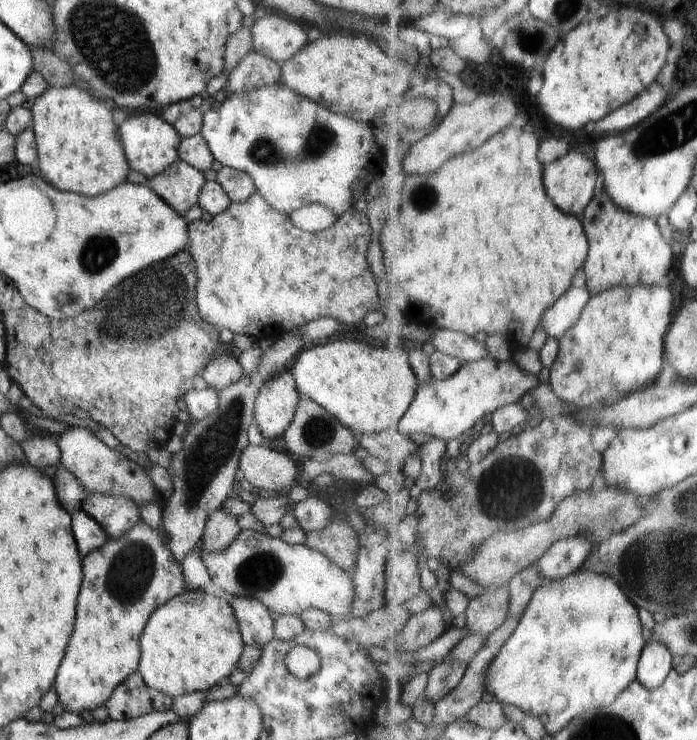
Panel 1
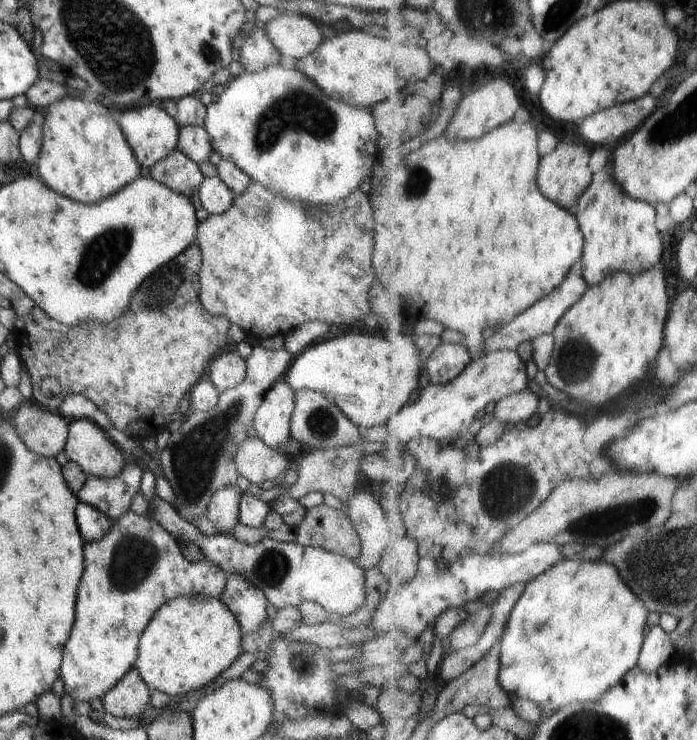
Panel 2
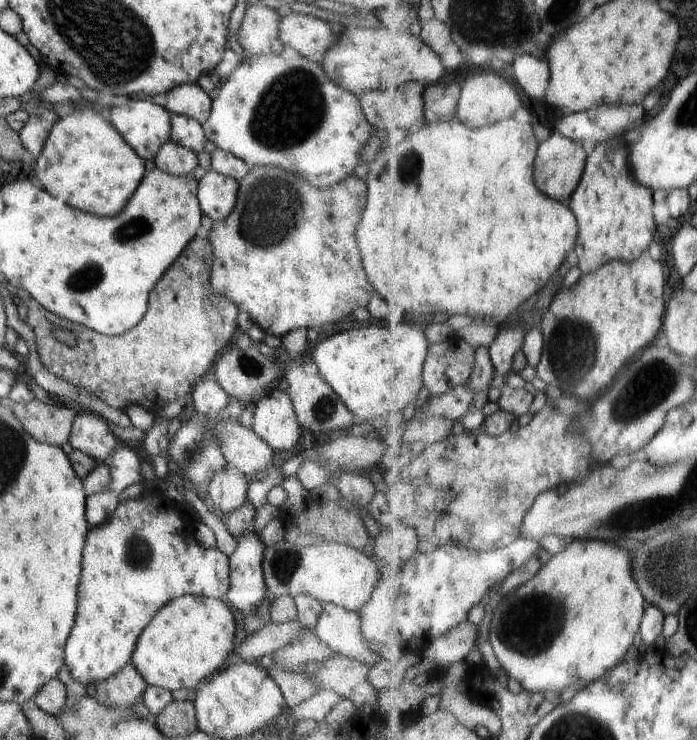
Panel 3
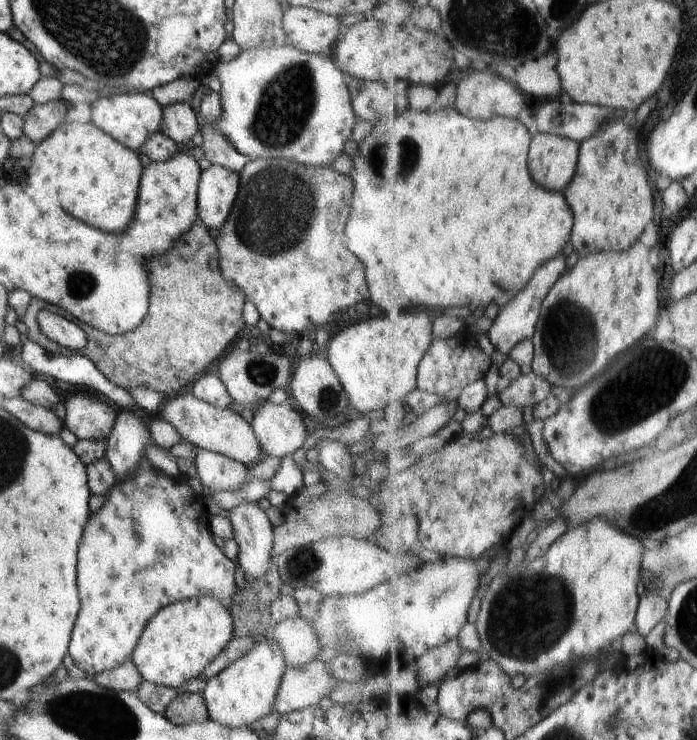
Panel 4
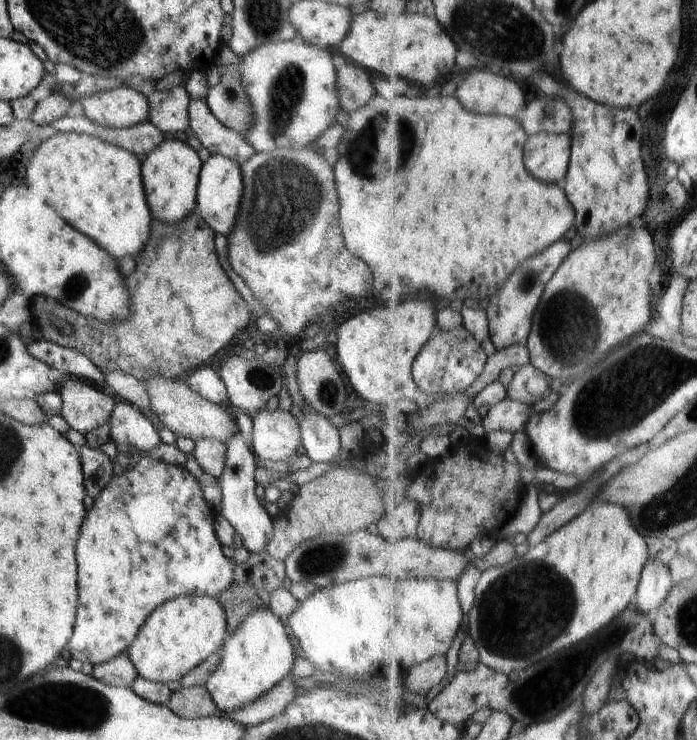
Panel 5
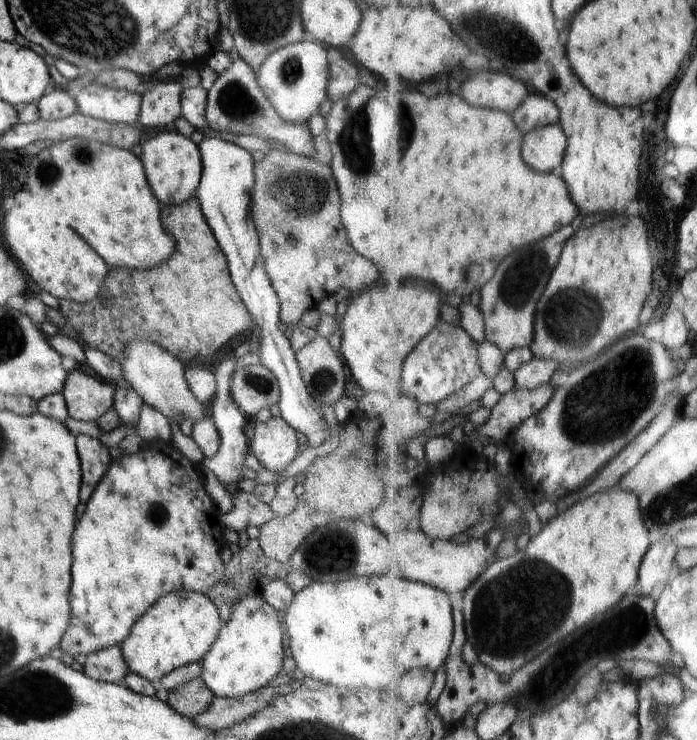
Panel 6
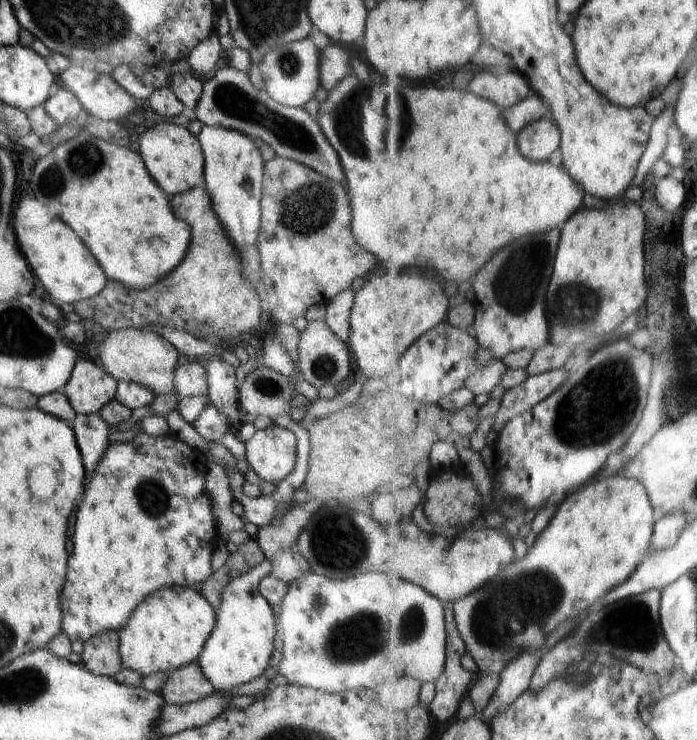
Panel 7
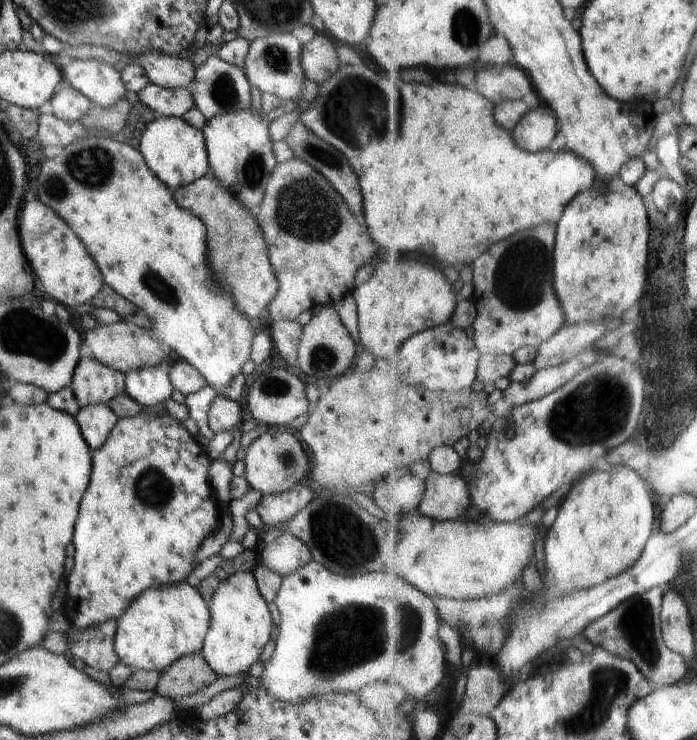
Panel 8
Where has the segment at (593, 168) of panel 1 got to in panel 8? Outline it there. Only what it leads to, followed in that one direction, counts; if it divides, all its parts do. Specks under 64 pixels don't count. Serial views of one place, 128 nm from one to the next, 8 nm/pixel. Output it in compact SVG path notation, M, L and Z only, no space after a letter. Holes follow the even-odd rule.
M543 102L524 116L524 120L513 130L518 144L526 146L526 150L550 148L558 132L561 133L557 115Z

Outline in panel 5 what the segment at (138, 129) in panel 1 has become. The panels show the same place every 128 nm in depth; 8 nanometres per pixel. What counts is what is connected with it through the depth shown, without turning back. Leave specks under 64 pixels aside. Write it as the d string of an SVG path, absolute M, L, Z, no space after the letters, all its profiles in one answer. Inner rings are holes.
M125 85L84 96L79 101L86 118L104 128L132 128L150 120L147 96Z

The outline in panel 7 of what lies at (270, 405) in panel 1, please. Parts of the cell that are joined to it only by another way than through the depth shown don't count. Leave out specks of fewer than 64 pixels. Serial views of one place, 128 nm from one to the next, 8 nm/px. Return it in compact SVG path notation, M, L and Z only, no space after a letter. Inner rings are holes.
M274 422L265 430L256 431L245 445L247 462L260 481L280 483L296 467L296 438Z

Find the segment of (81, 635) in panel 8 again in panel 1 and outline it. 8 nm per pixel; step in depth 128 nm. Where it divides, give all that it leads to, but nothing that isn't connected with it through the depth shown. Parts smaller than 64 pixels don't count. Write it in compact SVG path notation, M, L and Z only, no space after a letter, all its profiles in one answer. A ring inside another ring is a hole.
M139 671L131 674L106 702L109 718L115 721L129 721L145 714L150 714L153 704L150 696L151 689L147 686Z

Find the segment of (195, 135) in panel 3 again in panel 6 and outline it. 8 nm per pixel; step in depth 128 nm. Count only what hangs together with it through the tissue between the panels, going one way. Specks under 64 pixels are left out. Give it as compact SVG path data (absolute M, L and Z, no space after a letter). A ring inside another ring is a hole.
M178 82L158 83L141 95L141 109L137 124L142 127L168 126L181 116L182 86Z

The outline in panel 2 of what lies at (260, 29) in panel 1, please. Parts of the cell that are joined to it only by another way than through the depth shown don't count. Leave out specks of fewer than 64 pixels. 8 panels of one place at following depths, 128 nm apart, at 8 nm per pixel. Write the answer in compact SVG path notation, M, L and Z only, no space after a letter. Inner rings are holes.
M282 10L281 13L266 24L265 30L283 59L298 62L308 54L313 54L326 39L320 26L300 12Z

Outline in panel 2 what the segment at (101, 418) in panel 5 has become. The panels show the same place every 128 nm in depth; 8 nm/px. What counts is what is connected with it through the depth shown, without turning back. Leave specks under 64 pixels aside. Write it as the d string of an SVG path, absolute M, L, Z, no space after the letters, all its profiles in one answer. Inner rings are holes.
M89 419L71 420L64 448L68 460L76 462L88 478L114 478L129 469L121 447Z

